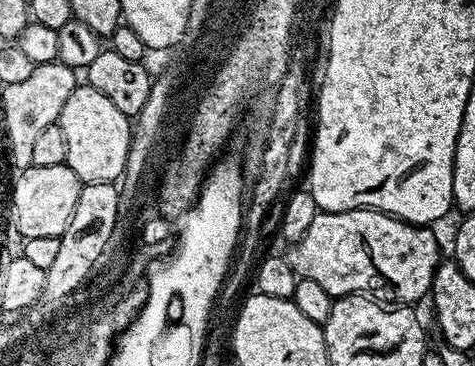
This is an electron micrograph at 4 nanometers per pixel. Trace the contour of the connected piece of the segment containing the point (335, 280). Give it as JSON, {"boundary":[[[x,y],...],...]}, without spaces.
{"boundary":[[[349,209],[343,213],[324,213],[318,211],[311,226],[300,240],[289,246],[288,260],[295,273],[304,279],[320,283],[324,291],[337,299],[349,297],[351,293],[373,295],[382,303],[397,303],[410,307],[421,297],[425,298],[432,287],[432,279],[438,270],[444,253],[438,250],[438,237],[435,230],[421,225],[409,225],[398,217],[381,213],[378,209]]]}

